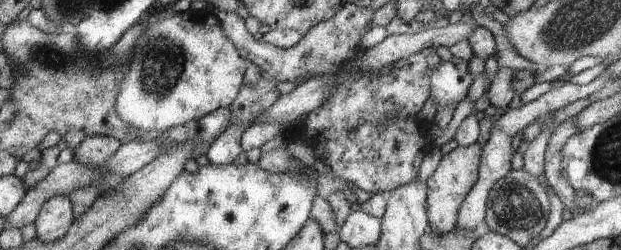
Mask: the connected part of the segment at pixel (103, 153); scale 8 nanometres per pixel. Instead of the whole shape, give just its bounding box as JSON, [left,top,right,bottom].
[73,135,122,169]

